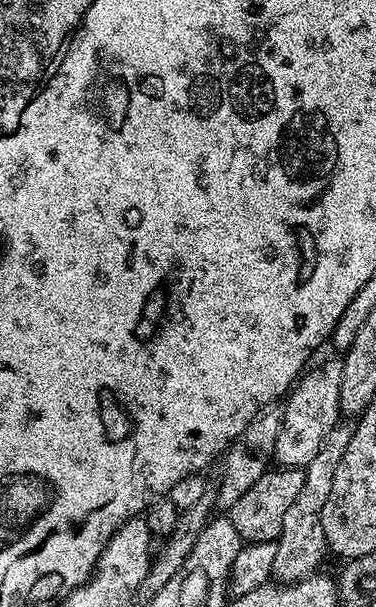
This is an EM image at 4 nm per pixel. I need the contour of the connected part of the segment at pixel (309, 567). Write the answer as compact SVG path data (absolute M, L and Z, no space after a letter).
M339 422L332 430L328 430L328 438L324 438L316 458L308 462L304 469L304 487L296 494L296 502L284 513L284 526L277 538L276 562L272 562L273 579L279 585L295 584L305 576L315 575L319 571L318 563L322 555L327 555L324 530L320 526L320 514L324 510L324 502L328 502L328 494L332 491L332 477L336 474L336 466L340 466L340 458L344 458L344 450L348 450L348 442L352 442L353 427L346 422Z

